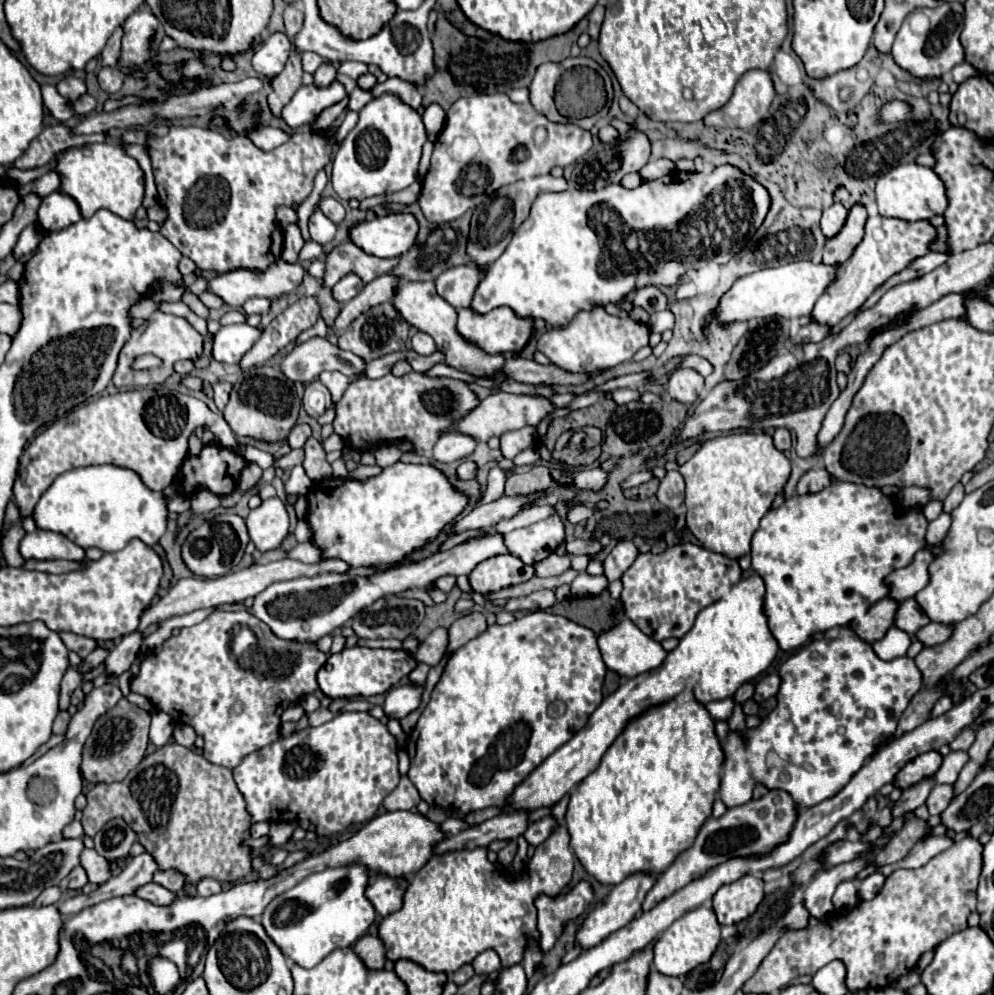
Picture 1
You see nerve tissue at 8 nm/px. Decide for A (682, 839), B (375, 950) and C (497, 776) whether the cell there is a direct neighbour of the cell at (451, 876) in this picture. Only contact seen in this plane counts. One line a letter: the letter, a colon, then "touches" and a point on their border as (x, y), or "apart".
A: touches (569, 841)
B: touches (384, 946)
C: apart

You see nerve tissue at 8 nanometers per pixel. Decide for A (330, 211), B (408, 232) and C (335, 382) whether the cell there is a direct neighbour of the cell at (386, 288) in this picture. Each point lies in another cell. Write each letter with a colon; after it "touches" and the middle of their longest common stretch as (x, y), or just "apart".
A: apart
B: apart
C: apart

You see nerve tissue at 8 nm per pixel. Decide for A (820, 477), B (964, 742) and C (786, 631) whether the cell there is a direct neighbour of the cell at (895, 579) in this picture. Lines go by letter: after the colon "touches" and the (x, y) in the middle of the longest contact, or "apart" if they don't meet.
A: apart
B: apart
C: touches (900, 568)

